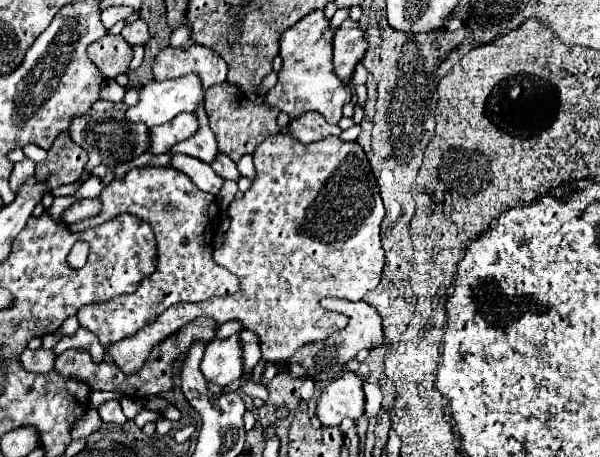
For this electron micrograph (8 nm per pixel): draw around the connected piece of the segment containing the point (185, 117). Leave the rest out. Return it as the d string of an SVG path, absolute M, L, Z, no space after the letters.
M177 114L177 118L173 118L173 122L165 122L161 126L153 126L151 134L153 134L153 146L149 148L149 152L153 154L165 154L169 152L171 146L175 146L181 140L191 138L199 128L199 120L195 114Z

